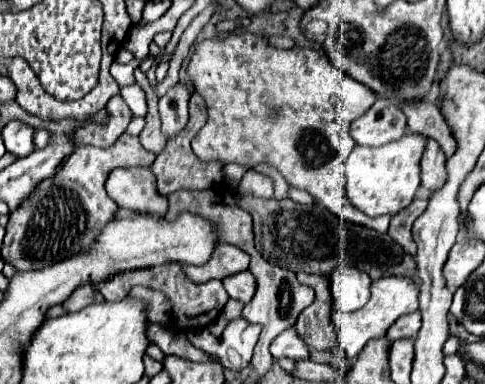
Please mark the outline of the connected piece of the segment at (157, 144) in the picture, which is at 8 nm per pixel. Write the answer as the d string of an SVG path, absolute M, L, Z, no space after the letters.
M137 68L135 70L135 78L137 78L137 84L145 90L145 94L147 94L147 116L145 116L145 128L143 128L143 132L139 134L139 138L141 138L141 144L147 148L147 150L151 150L151 152L155 152L155 154L159 154L161 150L163 150L163 146L167 144L167 138L161 134L161 122L159 122L159 112L157 112L157 102L159 102L159 98L157 98L157 94L155 94L155 90L149 86L149 80L147 80L147 76Z

